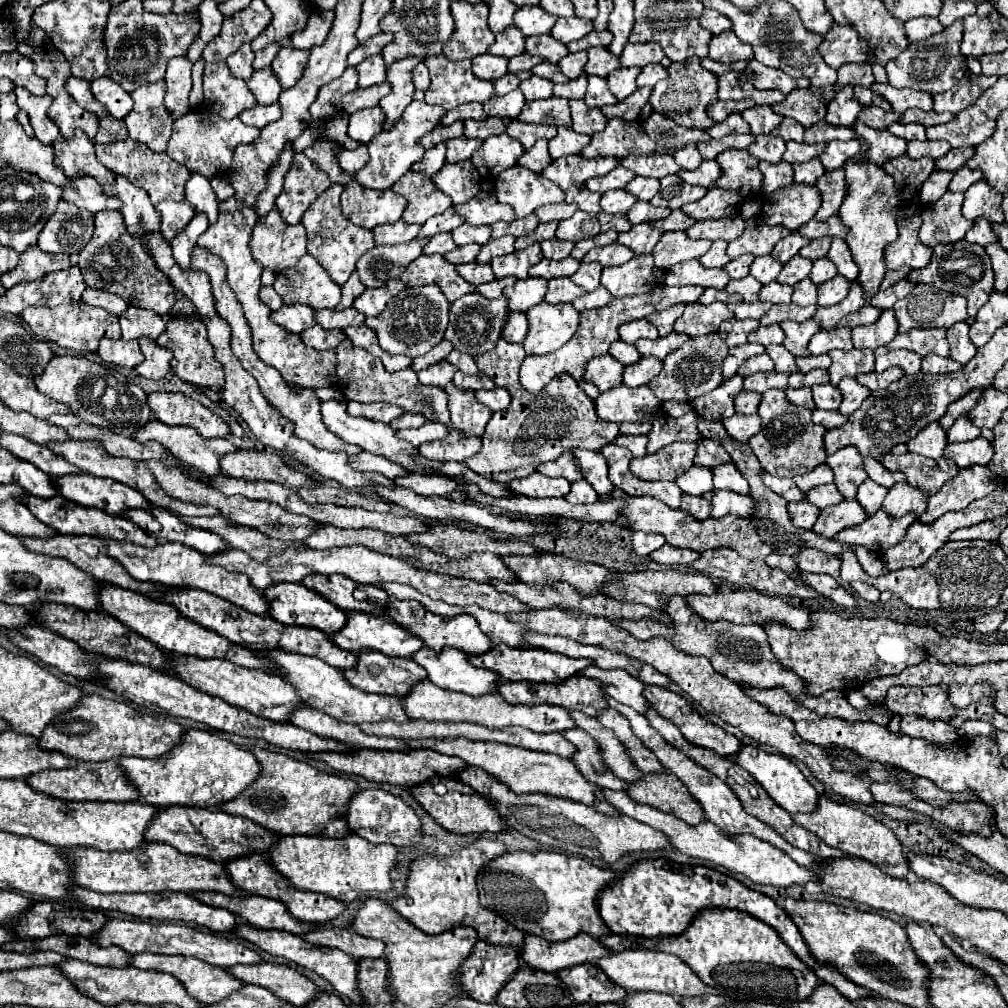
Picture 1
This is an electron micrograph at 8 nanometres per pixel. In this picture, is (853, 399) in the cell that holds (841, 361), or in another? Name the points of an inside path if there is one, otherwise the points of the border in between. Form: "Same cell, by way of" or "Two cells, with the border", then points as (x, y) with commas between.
Two cells, with the border (838, 386), (838, 383), (844, 377), (856, 378)

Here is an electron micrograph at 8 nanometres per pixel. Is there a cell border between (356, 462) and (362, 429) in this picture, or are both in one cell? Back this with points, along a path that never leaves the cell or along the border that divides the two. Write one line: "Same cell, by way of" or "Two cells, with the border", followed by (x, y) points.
Two cells, with the border (363, 450), (387, 457), (402, 465), (407, 472)

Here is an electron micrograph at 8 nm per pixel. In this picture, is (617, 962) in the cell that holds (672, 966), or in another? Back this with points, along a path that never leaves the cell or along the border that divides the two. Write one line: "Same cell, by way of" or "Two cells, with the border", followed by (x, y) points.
Same cell, by way of (663, 961), (637, 969)

